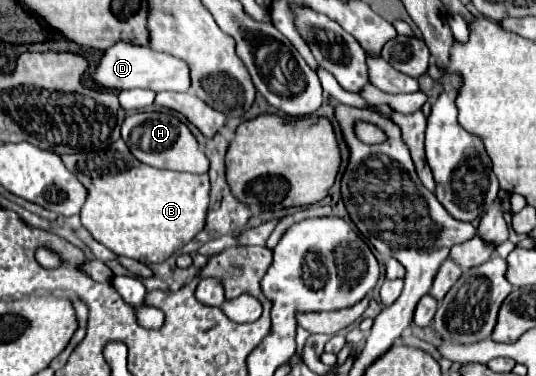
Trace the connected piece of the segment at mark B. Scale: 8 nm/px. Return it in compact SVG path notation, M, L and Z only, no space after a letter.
M122 139L104 151L60 155L68 171L86 187L88 197L80 211L90 235L116 255L146 265L160 263L180 251L204 227L208 209L208 175L154 169L132 157Z

